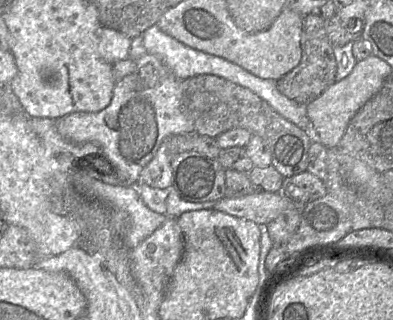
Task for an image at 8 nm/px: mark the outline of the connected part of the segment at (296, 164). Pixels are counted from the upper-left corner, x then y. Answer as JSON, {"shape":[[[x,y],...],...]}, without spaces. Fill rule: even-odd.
{"shape":[[[199,75],[183,80],[185,91],[186,113],[194,123],[195,133],[201,136],[215,138],[219,134],[235,128],[243,128],[253,135],[260,136],[268,146],[273,166],[284,178],[300,174],[307,170],[309,147],[314,139],[309,132],[299,128],[276,112],[265,100],[249,89],[234,84],[214,75]]]}

